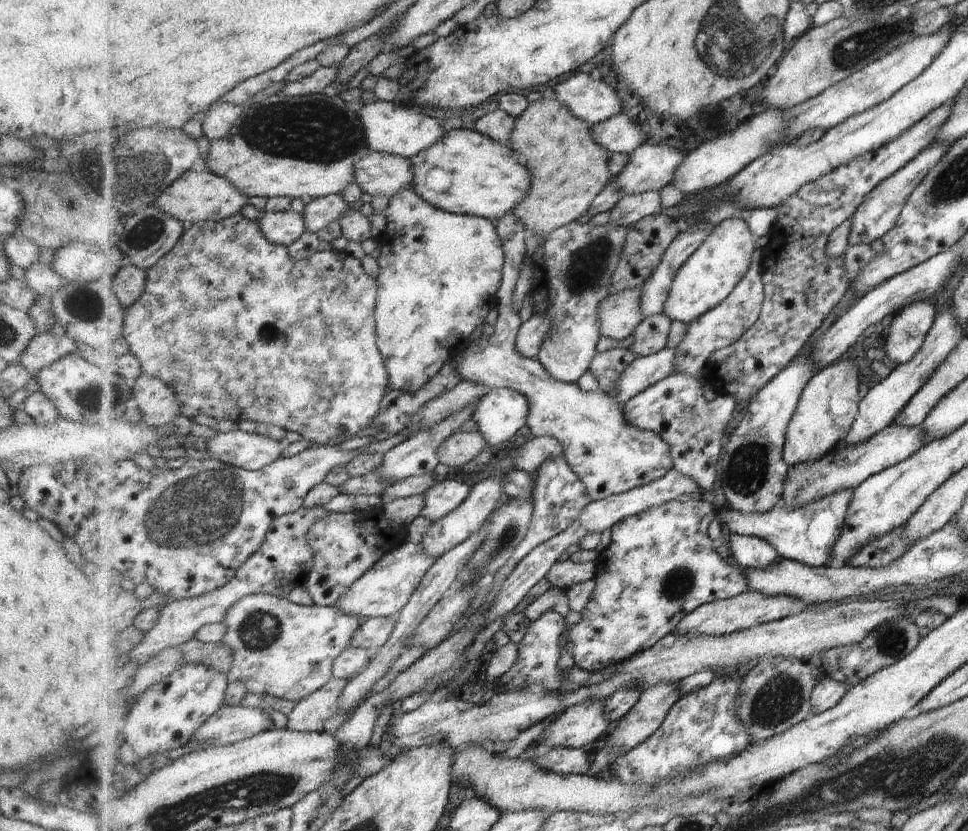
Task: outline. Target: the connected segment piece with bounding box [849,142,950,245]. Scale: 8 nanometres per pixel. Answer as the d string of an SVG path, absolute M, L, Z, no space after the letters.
M938 142L925 147L923 151L915 155L907 164L904 164L899 170L893 173L893 176L884 180L879 186L876 186L860 204L857 212L852 218L852 229L849 237L851 245L869 245L875 240L882 238L893 230L897 215L905 199L911 194L913 188L921 182L925 173L947 152L948 142Z

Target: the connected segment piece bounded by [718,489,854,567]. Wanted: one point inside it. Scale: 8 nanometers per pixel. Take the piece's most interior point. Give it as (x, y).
(807, 534)

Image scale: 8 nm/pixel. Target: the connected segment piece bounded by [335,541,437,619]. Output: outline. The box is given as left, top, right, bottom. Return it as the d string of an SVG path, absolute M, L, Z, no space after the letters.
M405 541L393 550L386 552L375 566L371 567L347 589L342 598L336 602L335 607L341 612L357 618L365 616L368 619L387 617L396 619L437 560L422 550L423 545L421 543L413 544Z

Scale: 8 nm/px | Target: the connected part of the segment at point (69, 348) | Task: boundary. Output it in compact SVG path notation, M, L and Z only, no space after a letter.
M50 331L37 333L25 345L22 355L18 356L17 364L31 373L36 373L66 354L81 351L83 350L79 344L65 336L57 337Z

